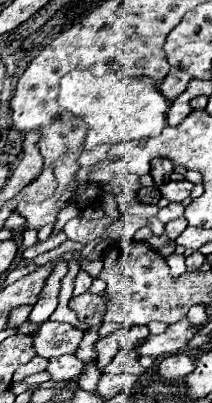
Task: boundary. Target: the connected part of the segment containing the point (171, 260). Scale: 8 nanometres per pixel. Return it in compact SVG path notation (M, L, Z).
M172 254L166 258L168 266L170 266L170 276L172 278L178 278L180 274L186 272L186 264L184 264L184 256L182 254Z

